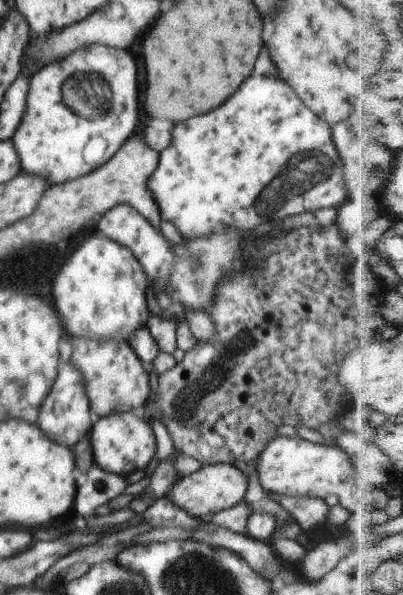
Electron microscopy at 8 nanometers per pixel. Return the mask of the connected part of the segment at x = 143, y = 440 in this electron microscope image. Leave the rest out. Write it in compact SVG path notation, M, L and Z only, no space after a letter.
M142 412L116 413L95 419L92 429L92 449L94 463L106 473L127 477L136 471L145 469L155 460L156 437L148 417Z

